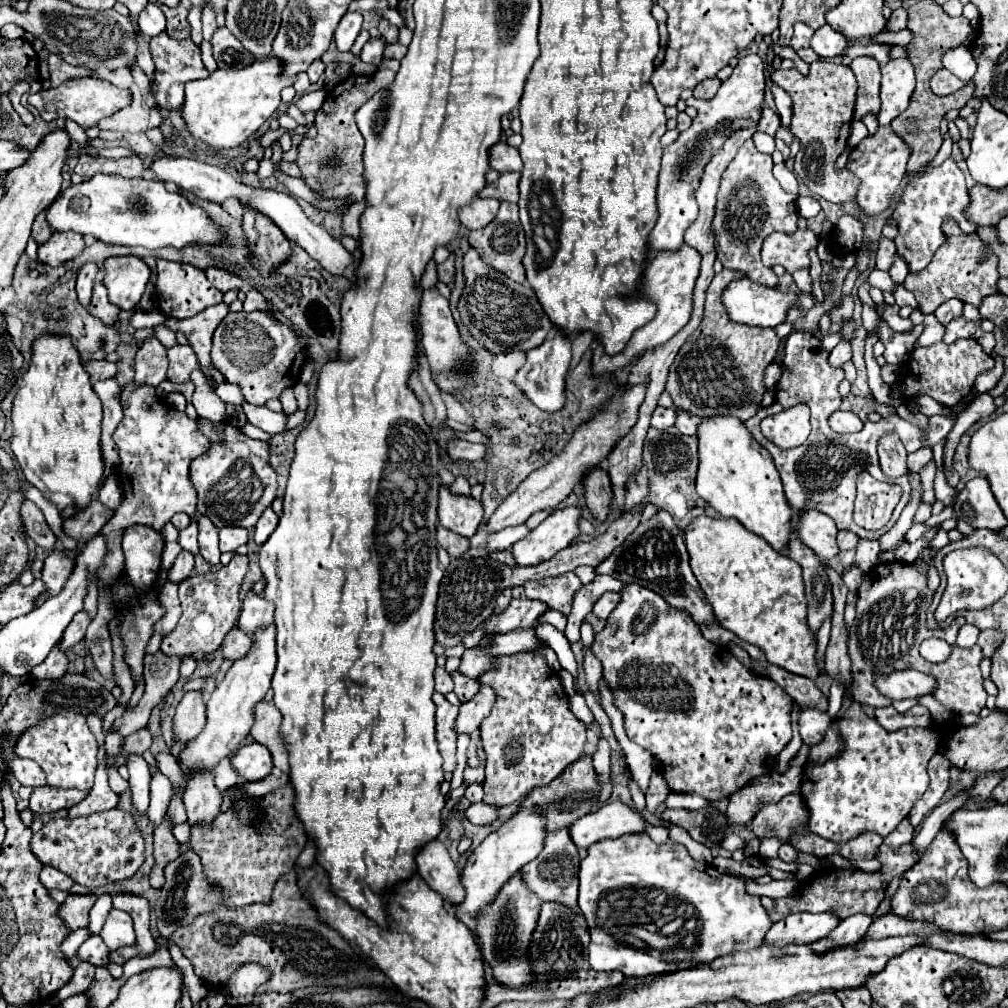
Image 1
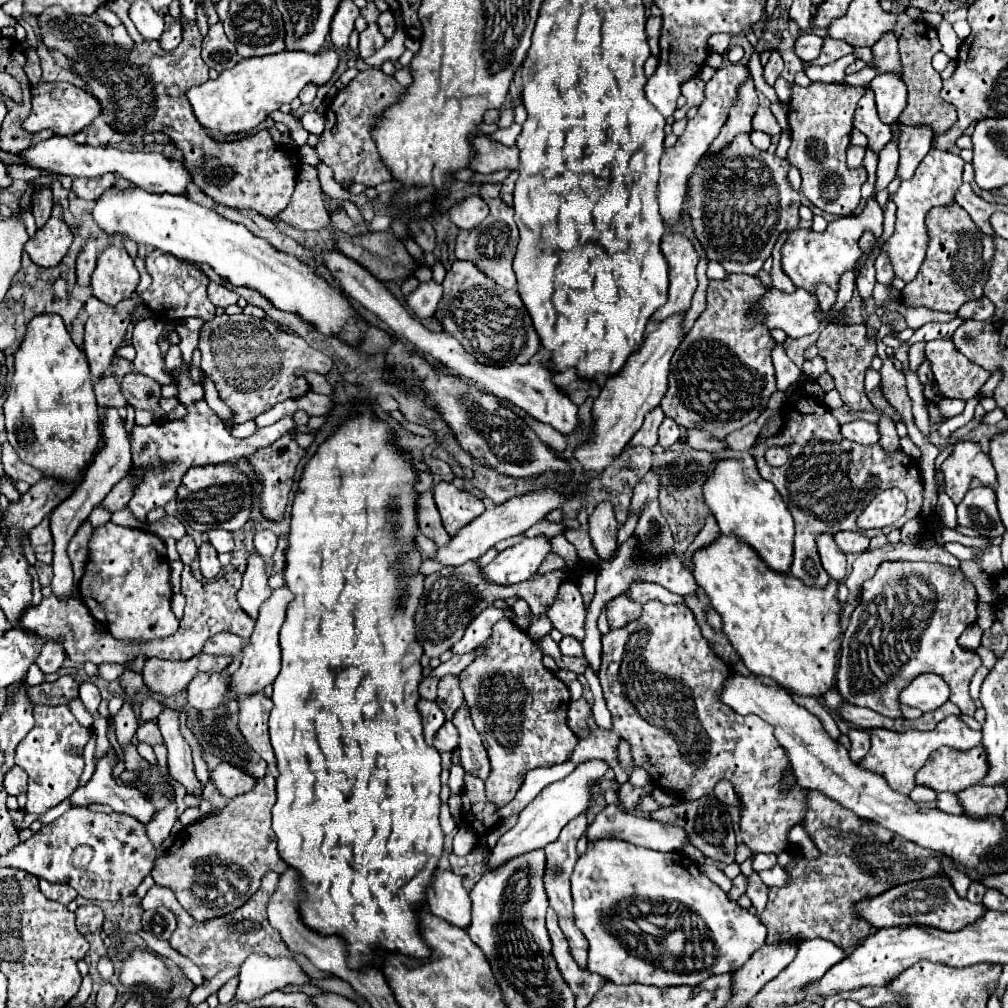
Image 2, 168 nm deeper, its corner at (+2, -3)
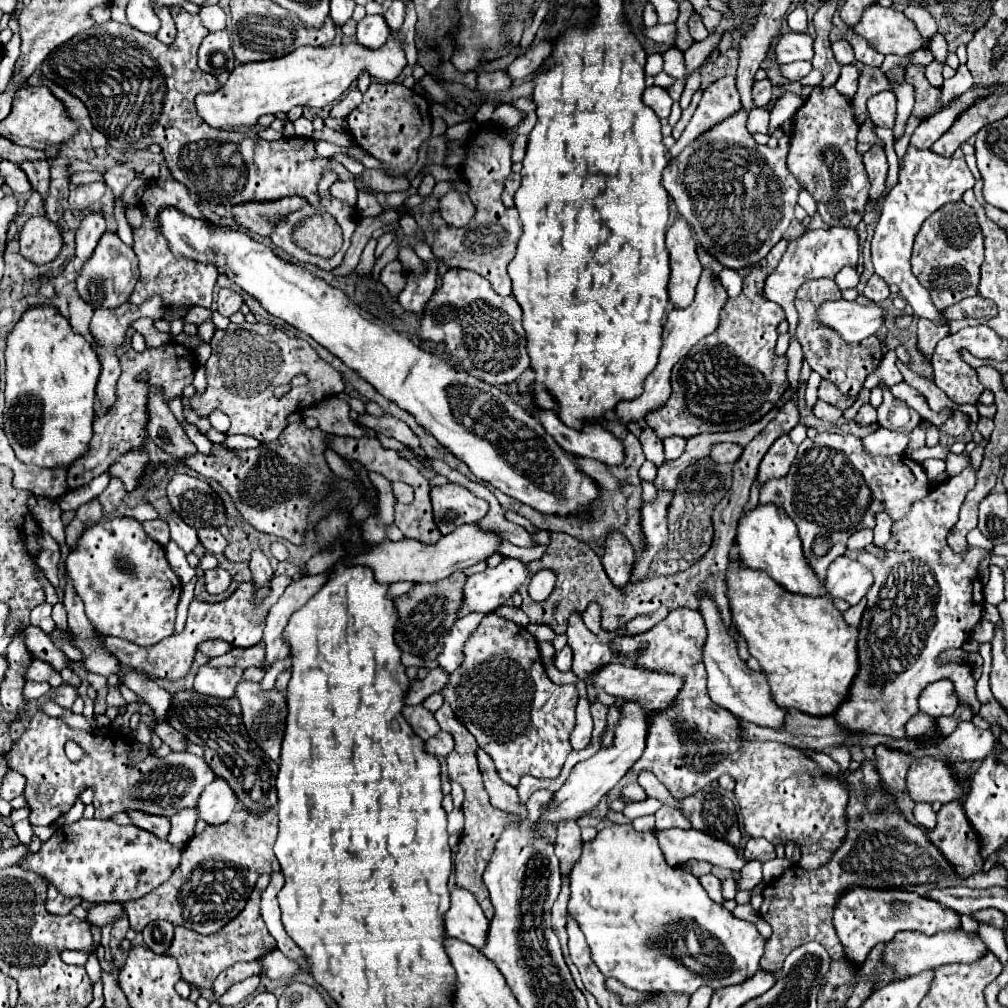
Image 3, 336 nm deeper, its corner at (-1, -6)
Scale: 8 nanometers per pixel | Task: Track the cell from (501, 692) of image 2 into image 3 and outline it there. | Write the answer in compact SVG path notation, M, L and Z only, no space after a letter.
M494 612L486 614L476 632L472 632L466 640L464 662L454 674L450 674L446 686L442 688L442 696L450 704L454 716L476 738L478 746L494 760L496 772L506 784L516 788L520 778L526 774L536 778L558 778L566 756L572 752L570 734L576 724L574 710L578 704L578 690L574 684L556 686L548 680L538 642L526 628L500 618Z

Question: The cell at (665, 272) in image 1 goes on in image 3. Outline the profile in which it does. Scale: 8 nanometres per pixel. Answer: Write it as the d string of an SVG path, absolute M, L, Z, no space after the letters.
M676 220L666 230L666 248L670 252L670 282L668 296L678 308L686 308L694 300L694 290L702 272L696 256L696 240L686 220Z

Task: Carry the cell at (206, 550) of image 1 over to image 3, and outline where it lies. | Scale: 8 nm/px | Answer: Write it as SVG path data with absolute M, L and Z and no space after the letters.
M214 568L214 570L206 570L206 576L204 576L204 588L206 592L210 594L220 594L224 592L228 586L230 586L230 574L224 570L224 568Z

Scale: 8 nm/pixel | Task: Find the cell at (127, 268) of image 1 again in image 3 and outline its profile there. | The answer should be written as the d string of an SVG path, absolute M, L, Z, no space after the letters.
M104 232L102 240L98 242L98 248L94 248L94 256L86 260L86 264L78 270L76 278L76 290L80 298L96 308L116 308L124 302L128 302L134 286L138 282L138 258L130 246L126 246L116 232Z

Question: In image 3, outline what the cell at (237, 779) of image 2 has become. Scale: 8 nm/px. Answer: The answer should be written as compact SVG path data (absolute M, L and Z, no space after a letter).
M216 778L212 784L206 786L206 792L202 792L202 796L198 798L198 820L204 820L210 826L218 826L230 818L236 804L236 794L230 790L226 780Z

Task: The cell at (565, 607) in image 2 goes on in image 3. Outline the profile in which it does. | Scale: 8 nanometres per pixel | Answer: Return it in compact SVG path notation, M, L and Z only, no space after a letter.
M572 614L568 620L568 646L574 652L574 664L572 664L572 672L584 680L586 690L588 690L588 700L590 704L596 702L596 692L594 692L594 684L590 680L590 676L598 670L602 670L606 664L610 664L612 660L612 652L608 648L608 644L592 634L584 622L580 614Z

